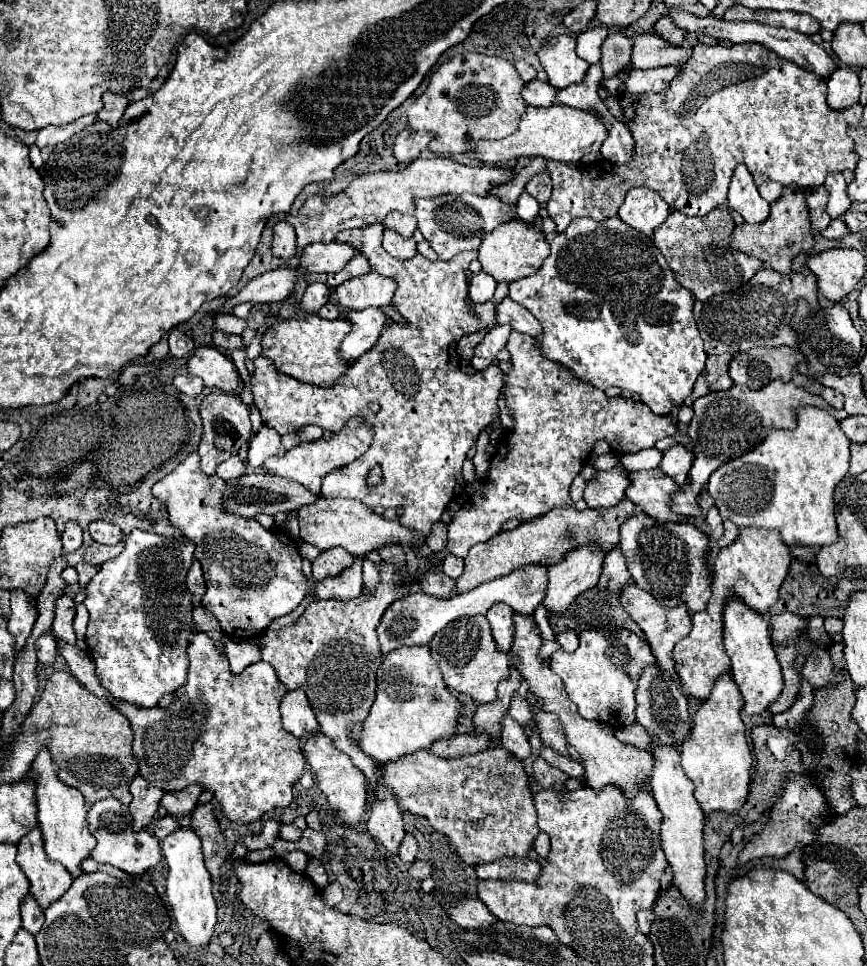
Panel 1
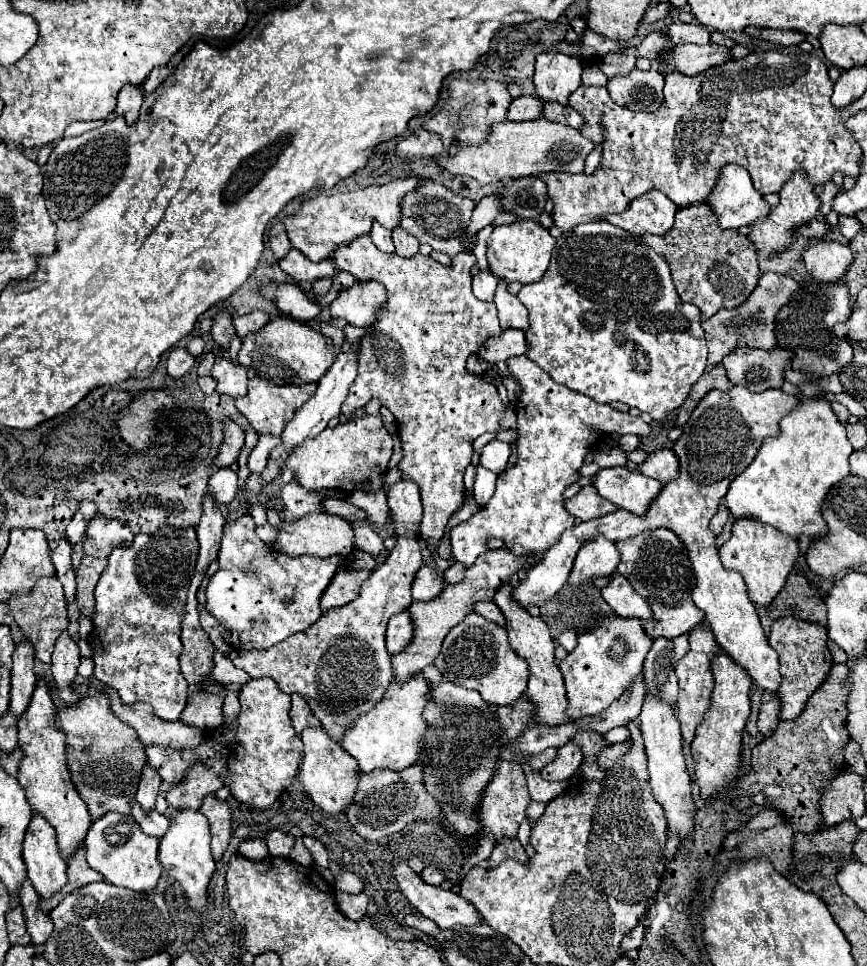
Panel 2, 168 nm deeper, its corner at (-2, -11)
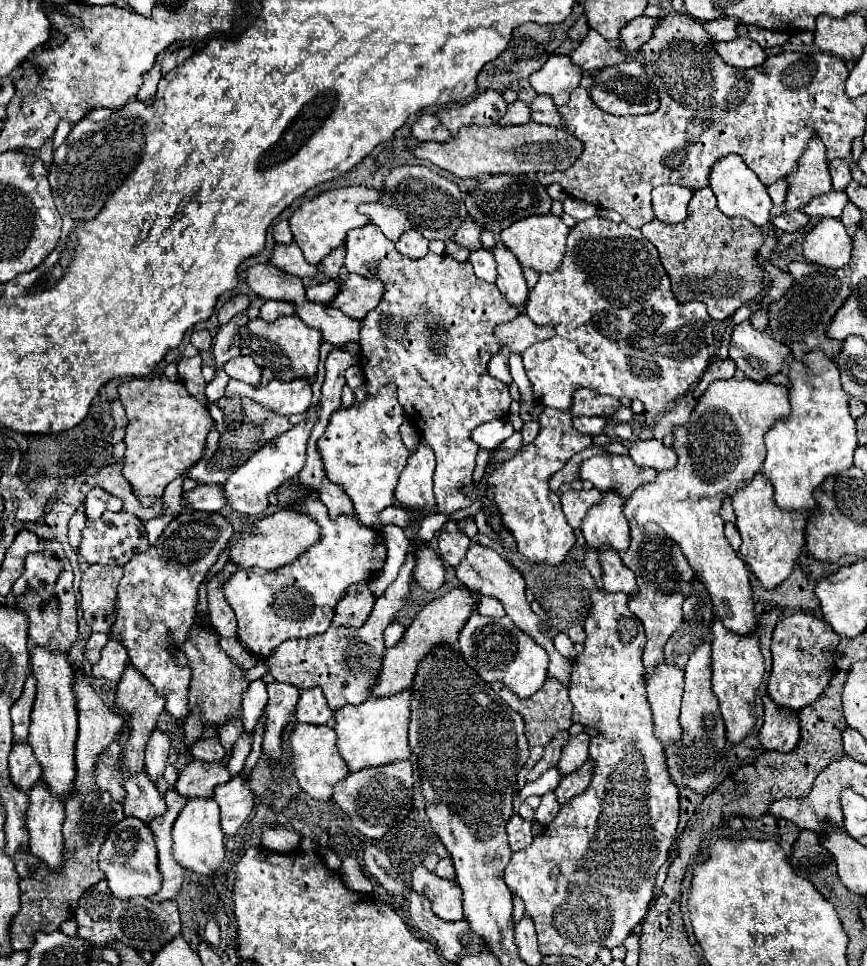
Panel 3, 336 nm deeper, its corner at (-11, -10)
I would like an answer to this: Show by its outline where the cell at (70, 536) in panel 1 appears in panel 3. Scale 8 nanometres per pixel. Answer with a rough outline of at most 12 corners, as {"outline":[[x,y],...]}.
{"outline":[[102,489],[86,495],[86,519],[98,519],[104,511],[120,511],[122,501]]}

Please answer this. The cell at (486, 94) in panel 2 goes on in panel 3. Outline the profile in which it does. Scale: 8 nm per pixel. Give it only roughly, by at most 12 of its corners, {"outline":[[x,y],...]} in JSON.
{"outline":[[478,89],[440,123],[456,137],[464,125],[494,125],[506,113],[502,93]]}

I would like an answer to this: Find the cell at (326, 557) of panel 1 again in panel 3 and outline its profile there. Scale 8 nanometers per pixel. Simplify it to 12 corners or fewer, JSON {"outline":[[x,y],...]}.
{"outline":[[360,581],[336,605],[332,625],[360,627],[376,601]]}

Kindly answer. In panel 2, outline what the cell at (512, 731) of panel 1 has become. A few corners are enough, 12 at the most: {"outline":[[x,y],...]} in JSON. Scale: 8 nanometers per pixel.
{"outline":[[523,764],[529,796],[549,802],[561,796],[567,782],[545,782],[541,774]]}

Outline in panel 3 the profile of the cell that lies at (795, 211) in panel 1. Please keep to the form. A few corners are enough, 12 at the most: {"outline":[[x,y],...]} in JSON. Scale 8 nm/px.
{"outline":[[812,139],[786,177],[786,211],[832,191],[826,147]]}

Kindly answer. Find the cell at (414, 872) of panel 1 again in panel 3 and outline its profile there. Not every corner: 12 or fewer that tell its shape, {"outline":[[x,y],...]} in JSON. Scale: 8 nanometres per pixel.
{"outline":[[440,859],[434,871],[442,879],[454,879],[452,859]]}

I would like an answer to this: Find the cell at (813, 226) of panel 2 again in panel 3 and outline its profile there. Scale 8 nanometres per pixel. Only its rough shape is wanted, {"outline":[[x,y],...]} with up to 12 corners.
{"outline":[[802,211],[782,213],[771,224],[786,233],[808,227]]}

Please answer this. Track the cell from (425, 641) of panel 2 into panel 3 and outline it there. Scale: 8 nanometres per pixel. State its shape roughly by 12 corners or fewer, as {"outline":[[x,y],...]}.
{"outline":[[456,587],[424,605],[386,651],[372,695],[410,689],[436,645],[454,645],[478,593]]}

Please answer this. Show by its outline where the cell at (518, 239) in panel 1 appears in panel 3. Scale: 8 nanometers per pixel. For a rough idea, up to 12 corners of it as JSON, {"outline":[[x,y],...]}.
{"outline":[[560,217],[520,219],[500,237],[522,267],[552,273],[568,231]]}

